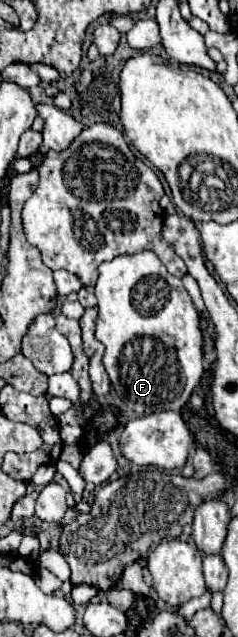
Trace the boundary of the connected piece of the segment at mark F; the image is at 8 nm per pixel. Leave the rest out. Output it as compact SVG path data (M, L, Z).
M153 251L119 255L113 261L99 265L95 297L99 307L95 337L105 345L103 365L117 395L137 415L149 415L169 409L179 411L189 401L191 393L201 383L201 377L205 373L199 315L193 307L193 301L189 299L189 293L185 291L185 287L181 287L181 281L167 271L167 267Z

